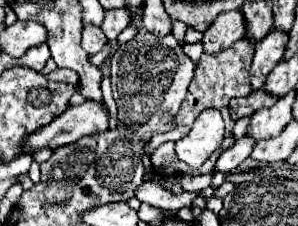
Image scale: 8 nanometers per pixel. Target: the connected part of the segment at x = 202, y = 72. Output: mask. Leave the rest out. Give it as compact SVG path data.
M240 39L236 41L232 47L216 53L216 55L208 55L204 53L196 71L194 71L194 79L190 83L190 89L186 93L186 99L182 101L182 107L180 107L180 113L176 115L176 125L188 125L188 121L194 121L198 117L198 111L204 111L204 109L220 109L222 117L224 117L224 123L226 123L226 141L224 145L220 147L220 151L216 151L212 155L212 159L216 161L220 157L220 153L224 149L228 149L236 139L232 137L232 127L234 127L234 121L228 117L228 101L232 97L244 97L244 95L250 95L250 85L248 85L248 69L252 65L252 53L254 53L254 43L252 41L246 41L246 39Z

